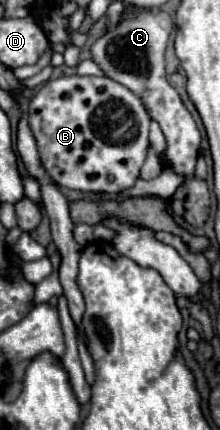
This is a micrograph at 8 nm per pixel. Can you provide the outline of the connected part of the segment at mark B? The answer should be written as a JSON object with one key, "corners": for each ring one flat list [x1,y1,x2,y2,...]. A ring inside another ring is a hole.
{"corners":[[63,76,49,80,29,104,29,126,39,146,39,154,45,170,51,178,65,188,83,190,83,192,107,192,119,194,135,186,141,166,147,160,149,142,149,124,151,118,145,112,143,104,131,90,111,82,105,76]]}

